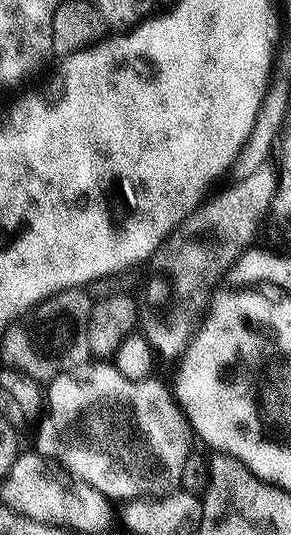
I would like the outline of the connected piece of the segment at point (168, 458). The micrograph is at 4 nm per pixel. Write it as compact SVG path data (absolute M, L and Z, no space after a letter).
M110 362L100 363L103 364L80 379L78 374L68 373L58 375L46 384L45 416L41 421L43 428L39 431L43 444L37 447L38 454L58 461L75 478L82 479L111 501L157 499L180 490L181 469L185 469L185 461L193 454L193 432L182 407L175 400L172 388L158 383L155 377L130 379Z

